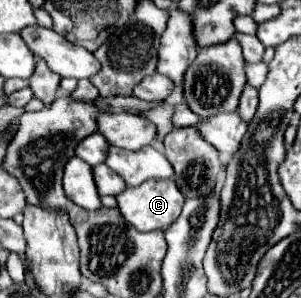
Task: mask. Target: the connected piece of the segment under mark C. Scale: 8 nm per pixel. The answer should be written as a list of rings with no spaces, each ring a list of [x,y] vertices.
[[[146,180],[136,188],[126,188],[116,200],[124,220],[140,232],[168,228],[184,206],[184,196],[174,180]]]

